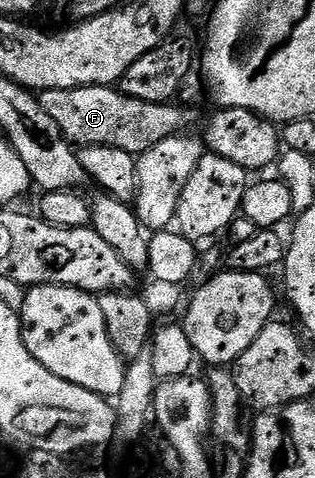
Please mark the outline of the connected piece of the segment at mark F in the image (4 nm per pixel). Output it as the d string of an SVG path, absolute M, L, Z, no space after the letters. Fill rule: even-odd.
M113 86L44 91L41 92L40 100L44 112L56 121L63 138L71 144L115 147L136 157L149 147L154 147L161 139L181 132L186 123L185 113L174 107L178 105L133 99Z

